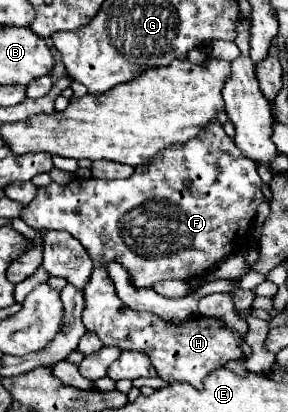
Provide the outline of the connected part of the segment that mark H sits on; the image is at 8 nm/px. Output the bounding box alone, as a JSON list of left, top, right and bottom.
[82,266,244,384]

